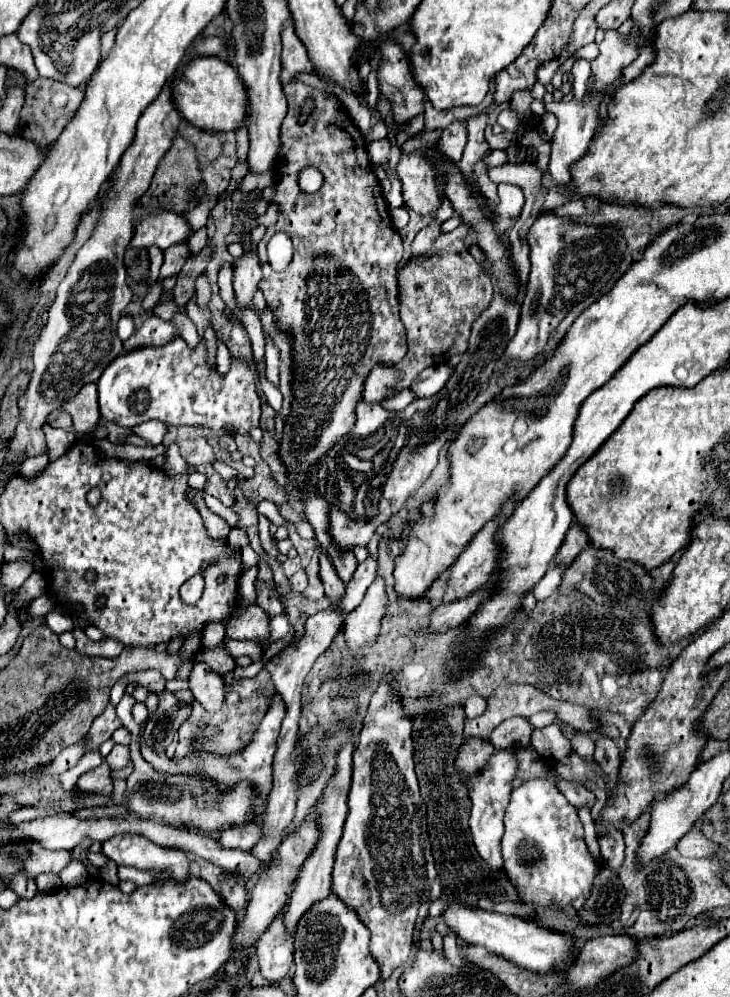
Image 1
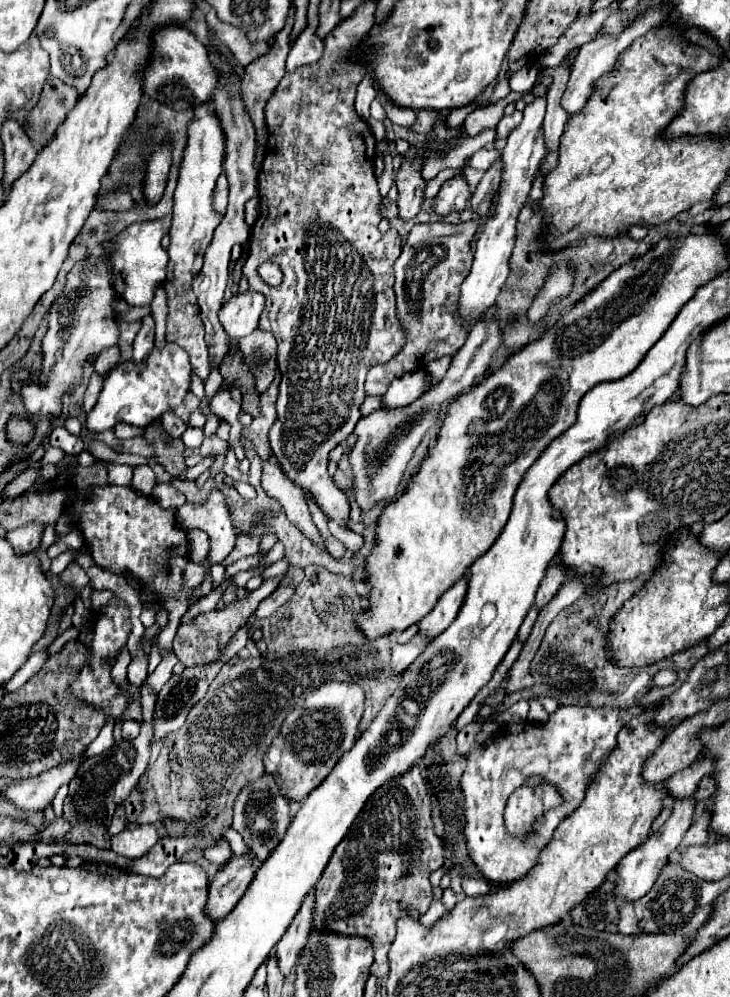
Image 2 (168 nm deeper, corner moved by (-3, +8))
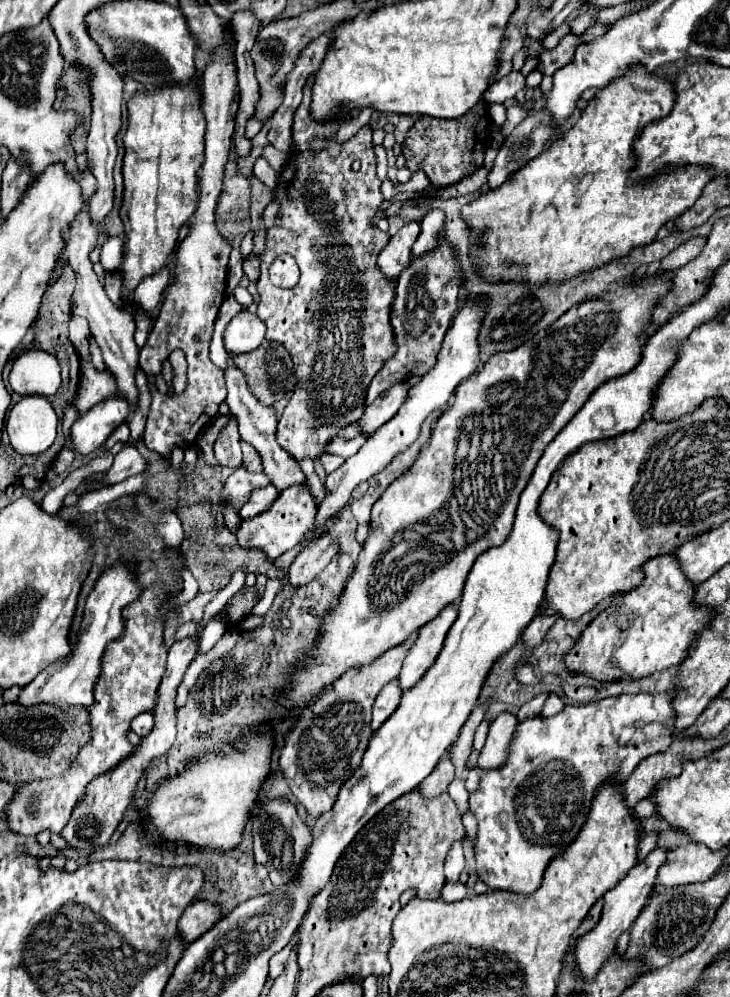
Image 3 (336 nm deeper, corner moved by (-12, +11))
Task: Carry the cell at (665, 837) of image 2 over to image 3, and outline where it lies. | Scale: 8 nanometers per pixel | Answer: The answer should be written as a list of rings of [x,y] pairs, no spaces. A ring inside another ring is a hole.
[[[654,849],[642,863],[634,865],[628,871],[628,875],[612,891],[608,891],[604,895],[604,909],[602,909],[602,917],[600,917],[598,925],[592,931],[588,931],[584,937],[576,939],[576,945],[574,945],[574,953],[576,955],[574,955],[574,959],[576,959],[576,965],[578,965],[580,977],[584,977],[586,981],[592,981],[598,975],[602,965],[608,961],[608,957],[616,949],[618,937],[624,931],[628,931],[630,925],[634,923],[634,919],[640,915],[644,903],[652,895],[658,867],[664,863],[664,853],[666,853],[666,849]]]

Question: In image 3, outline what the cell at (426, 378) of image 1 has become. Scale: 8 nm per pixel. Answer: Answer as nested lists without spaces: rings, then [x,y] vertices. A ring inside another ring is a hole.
[[[394,385],[392,389],[384,391],[372,405],[368,405],[358,421],[362,435],[372,435],[378,427],[382,427],[386,421],[390,421],[400,405],[404,403],[404,397],[408,395],[408,385]]]

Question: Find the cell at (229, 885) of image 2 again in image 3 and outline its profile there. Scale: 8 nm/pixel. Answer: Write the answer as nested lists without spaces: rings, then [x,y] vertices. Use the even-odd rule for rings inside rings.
[[[196,901],[196,905],[190,905],[182,913],[178,921],[178,937],[184,943],[192,943],[200,935],[204,935],[214,923],[216,923],[216,905],[208,905],[208,901]]]

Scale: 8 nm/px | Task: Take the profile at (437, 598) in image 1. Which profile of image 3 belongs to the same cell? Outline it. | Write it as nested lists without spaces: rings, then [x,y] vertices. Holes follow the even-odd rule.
[[[414,631],[402,645],[388,649],[374,663],[364,665],[364,669],[350,669],[348,675],[340,677],[334,689],[324,691],[294,723],[292,731],[286,735],[286,743],[280,755],[280,771],[288,781],[290,791],[306,807],[312,819],[318,819],[330,811],[336,803],[340,787],[352,777],[360,767],[362,755],[370,743],[370,717],[372,705],[384,685],[398,677],[400,665],[414,645],[418,633]]]

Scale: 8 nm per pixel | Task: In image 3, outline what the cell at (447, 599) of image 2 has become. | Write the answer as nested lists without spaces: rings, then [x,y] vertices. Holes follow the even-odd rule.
[[[448,605],[436,619],[432,619],[428,625],[420,629],[420,635],[414,647],[410,649],[410,653],[406,655],[400,675],[398,675],[398,683],[402,691],[412,689],[424,677],[424,673],[434,665],[442,649],[442,643],[446,639],[446,633],[456,621],[456,615],[458,615],[456,607]]]

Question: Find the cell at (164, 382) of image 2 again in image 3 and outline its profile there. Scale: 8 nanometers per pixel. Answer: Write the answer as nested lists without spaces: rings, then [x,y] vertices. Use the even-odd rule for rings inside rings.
[[[114,395],[86,413],[82,413],[72,429],[70,429],[70,439],[74,445],[74,453],[80,455],[90,455],[96,449],[104,445],[104,441],[110,437],[110,433],[130,415],[130,405],[124,401],[124,397]]]

